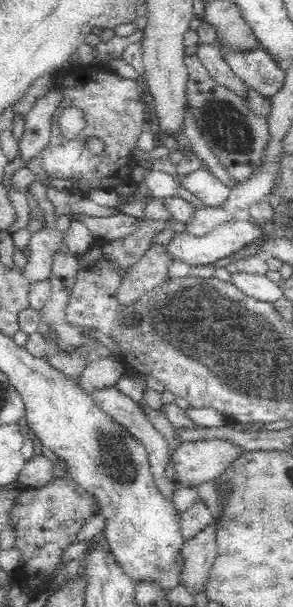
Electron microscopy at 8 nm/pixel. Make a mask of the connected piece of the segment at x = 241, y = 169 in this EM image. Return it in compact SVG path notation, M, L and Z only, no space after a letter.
M196 54L187 56L185 66L188 72L186 95L188 105L196 117L198 127L209 142L212 152L217 155L218 160L227 168L230 177L238 182L250 179L263 165L263 156L269 141L268 122L264 118L255 116L245 106L240 96L237 96L228 88L217 84L200 63Z

